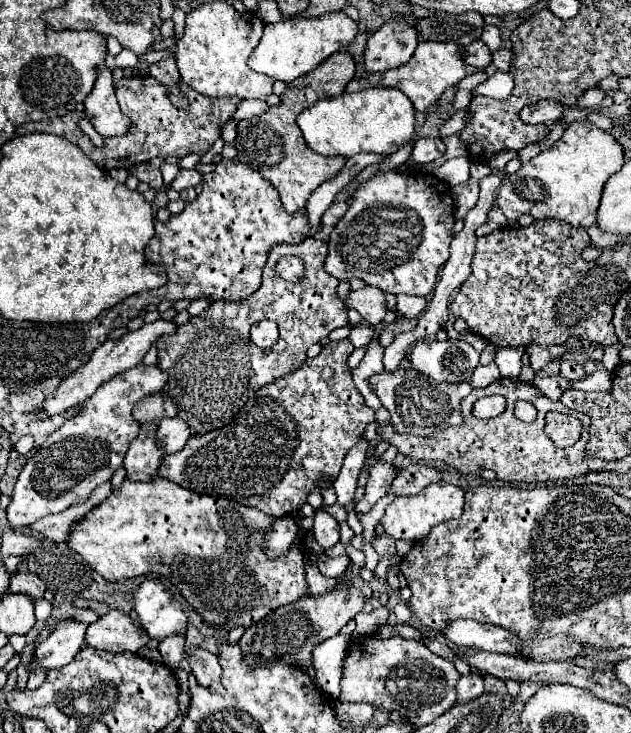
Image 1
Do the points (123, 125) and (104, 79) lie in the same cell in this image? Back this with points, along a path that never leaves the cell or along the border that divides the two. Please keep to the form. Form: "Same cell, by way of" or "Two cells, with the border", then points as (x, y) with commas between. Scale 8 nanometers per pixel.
Same cell, by way of (104, 119)

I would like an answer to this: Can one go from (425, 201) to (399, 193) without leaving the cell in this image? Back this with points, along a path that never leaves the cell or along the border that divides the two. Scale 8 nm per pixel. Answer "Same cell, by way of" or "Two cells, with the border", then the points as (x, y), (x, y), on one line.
Same cell, by way of (413, 202)

